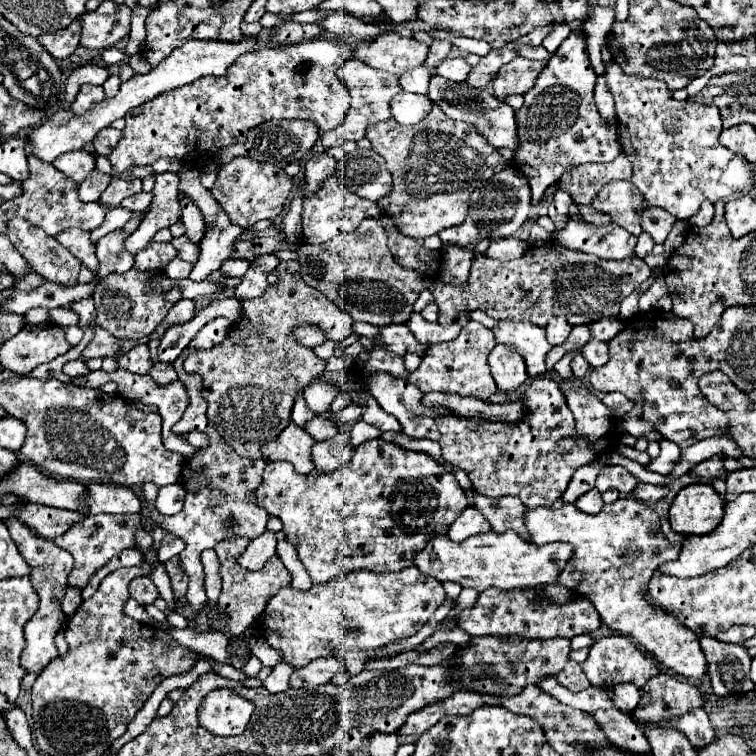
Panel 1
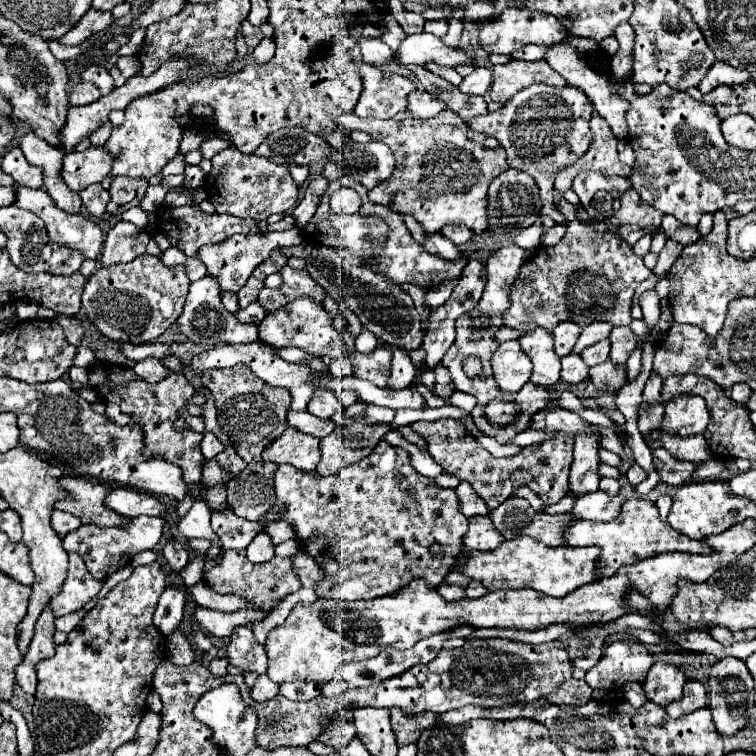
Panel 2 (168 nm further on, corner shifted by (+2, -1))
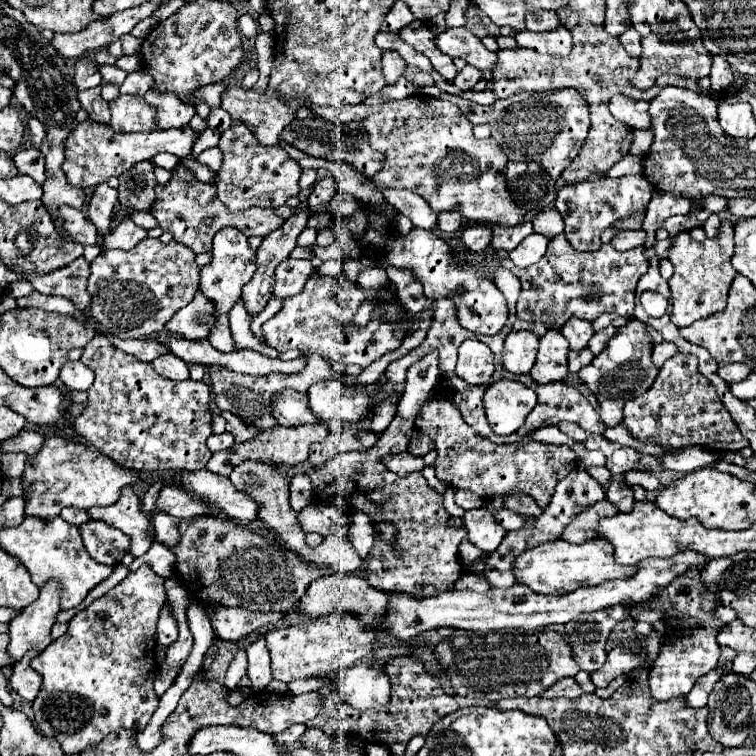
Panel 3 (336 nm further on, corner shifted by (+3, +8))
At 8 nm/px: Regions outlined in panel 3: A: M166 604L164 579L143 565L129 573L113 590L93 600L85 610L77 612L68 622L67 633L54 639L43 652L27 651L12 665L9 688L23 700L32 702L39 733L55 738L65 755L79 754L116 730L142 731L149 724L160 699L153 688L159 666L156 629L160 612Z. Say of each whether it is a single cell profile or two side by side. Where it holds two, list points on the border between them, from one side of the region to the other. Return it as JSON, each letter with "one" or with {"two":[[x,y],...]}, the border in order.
{"A":{"two":[[38,653],[29,663],[41,677],[40,689],[32,703]]}}

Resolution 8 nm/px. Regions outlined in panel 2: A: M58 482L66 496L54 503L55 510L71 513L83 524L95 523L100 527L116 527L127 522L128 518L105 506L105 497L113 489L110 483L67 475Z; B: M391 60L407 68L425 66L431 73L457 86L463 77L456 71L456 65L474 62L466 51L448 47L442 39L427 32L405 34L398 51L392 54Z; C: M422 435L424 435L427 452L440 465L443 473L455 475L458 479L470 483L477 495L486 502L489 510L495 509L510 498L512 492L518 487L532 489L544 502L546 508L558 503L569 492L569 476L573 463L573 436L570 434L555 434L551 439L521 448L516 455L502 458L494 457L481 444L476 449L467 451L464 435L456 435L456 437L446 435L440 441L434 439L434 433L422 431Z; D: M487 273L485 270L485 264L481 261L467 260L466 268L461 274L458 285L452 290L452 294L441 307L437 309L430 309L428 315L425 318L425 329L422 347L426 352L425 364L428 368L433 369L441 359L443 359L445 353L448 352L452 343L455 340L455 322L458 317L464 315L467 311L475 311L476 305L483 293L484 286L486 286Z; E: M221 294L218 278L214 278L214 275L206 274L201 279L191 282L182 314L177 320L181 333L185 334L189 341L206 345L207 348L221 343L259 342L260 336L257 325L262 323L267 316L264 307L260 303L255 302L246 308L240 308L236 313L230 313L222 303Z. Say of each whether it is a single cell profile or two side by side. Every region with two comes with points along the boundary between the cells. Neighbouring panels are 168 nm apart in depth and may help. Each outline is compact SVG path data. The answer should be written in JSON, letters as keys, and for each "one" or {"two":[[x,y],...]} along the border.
{"A":"one","B":{"two":[[424,65],[427,62],[433,61],[454,68]]},"C":"one","D":"one","E":{"two":[[233,313],[234,318],[238,322],[254,324],[256,326]]}}

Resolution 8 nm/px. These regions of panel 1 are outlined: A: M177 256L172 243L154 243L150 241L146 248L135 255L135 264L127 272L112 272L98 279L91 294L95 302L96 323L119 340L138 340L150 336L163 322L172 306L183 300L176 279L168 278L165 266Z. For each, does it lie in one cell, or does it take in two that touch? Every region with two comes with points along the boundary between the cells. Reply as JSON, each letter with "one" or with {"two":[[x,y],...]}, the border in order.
{"A":{"two":[[133,267],[138,269],[162,269]]}}

